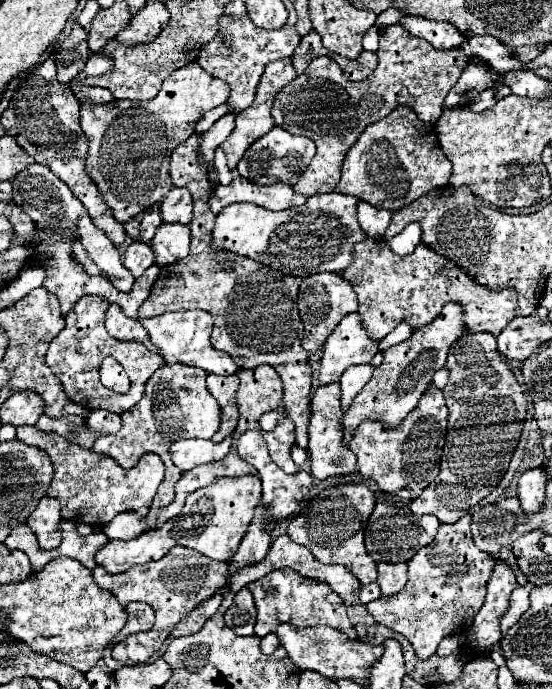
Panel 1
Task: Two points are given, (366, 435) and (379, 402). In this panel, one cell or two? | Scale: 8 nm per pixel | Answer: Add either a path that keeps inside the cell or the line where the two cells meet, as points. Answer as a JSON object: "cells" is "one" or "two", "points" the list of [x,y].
{"cells":"two","points":[[347,444],[350,443],[352,435],[364,421],[381,422],[381,424],[385,424],[389,428],[399,428],[401,423]]}

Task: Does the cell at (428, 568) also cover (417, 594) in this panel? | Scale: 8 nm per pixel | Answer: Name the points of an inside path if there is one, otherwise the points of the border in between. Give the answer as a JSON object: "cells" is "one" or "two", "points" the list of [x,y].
{"cells":"one","points":[[420,581]]}

